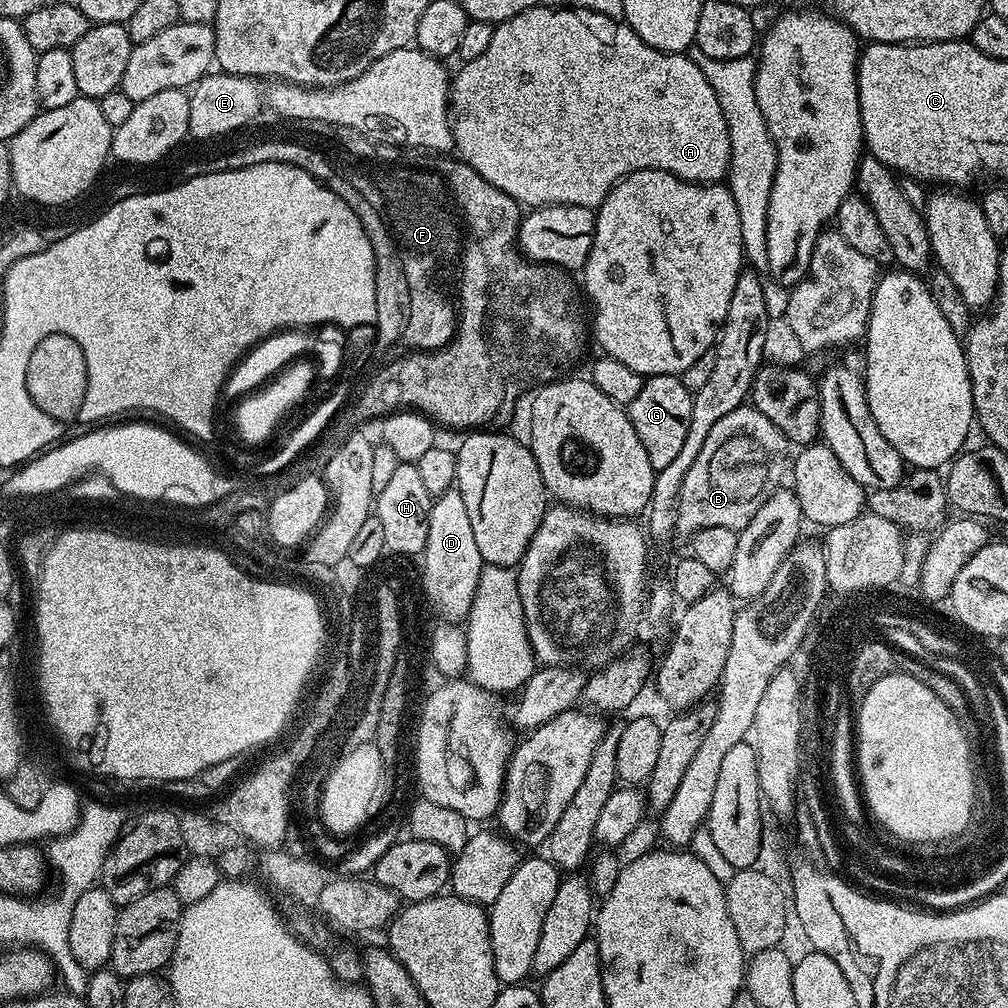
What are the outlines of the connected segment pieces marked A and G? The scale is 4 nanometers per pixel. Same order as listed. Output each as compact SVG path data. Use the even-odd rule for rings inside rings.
M537 6L526 10L522 14L514 14L514 18L503 20L502 23L495 25L492 29L490 46L486 46L483 54L479 58L465 60L459 66L461 67L460 73L457 76L455 73L450 80L450 123L452 125L452 142L455 155L459 159L466 161L482 179L490 182L490 186L498 186L498 190L510 194L510 198L514 198L517 204L521 206L534 209L542 208L549 204L573 204L574 206L595 210L600 207L600 203L607 198L610 190L617 182L638 170L650 170L651 168L654 170L666 170L678 178L689 180L691 184L719 184L727 177L730 166L730 130L726 126L726 114L722 114L722 106L718 106L718 94L714 94L714 86L710 86L710 82L706 82L706 74L702 74L702 70L698 70L698 66L692 61L691 55L681 54L680 52L660 52L657 48L651 48L646 42L642 42L642 38L638 38L638 34L627 22L611 20L606 14L598 14L597 12Z
M649 376L645 379L638 398L626 405L634 434L646 449L646 458L650 458L653 470L668 467L682 451L687 430L690 427L693 393L688 391L680 376Z

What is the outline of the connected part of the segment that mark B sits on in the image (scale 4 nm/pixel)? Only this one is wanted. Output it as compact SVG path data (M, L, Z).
M741 406L710 429L698 458L682 482L676 532L691 534L700 528L746 527L764 502L785 483L790 468L788 439L757 408Z

